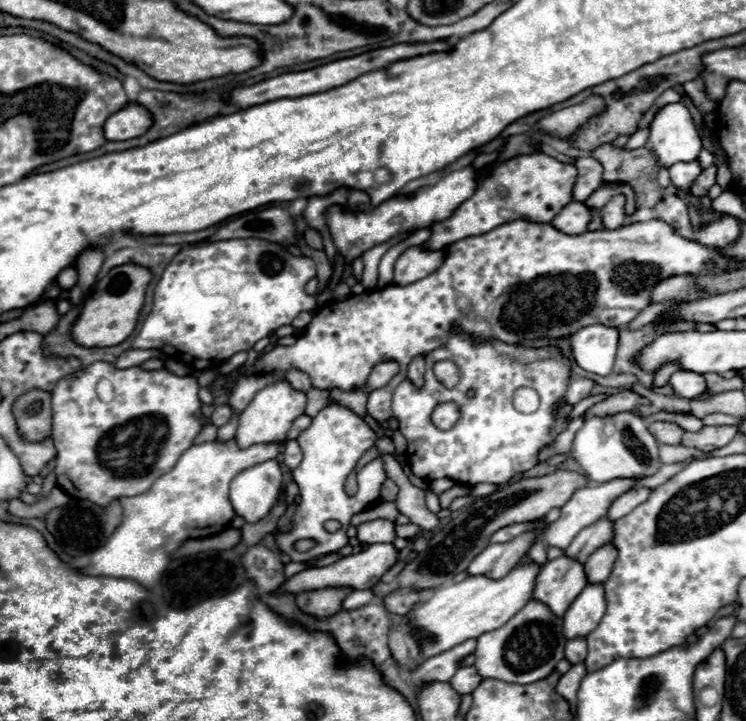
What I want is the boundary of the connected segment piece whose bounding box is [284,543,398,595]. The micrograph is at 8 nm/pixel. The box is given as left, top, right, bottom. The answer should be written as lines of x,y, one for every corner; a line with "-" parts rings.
378,543
378,545
370,545
368,551
360,551
348,557
342,557
340,561
328,565
328,567
310,567
304,569
302,573
290,577
288,581
284,581
284,589
288,589
288,593
302,593
304,589
324,589
324,585
352,585
352,589
372,589
378,579
396,563
398,551
390,545
390,543

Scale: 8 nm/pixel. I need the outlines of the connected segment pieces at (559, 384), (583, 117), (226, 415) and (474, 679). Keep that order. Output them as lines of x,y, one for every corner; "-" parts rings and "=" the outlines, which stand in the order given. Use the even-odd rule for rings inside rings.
456,329
444,347
426,355
424,379
422,389
414,389
406,379
394,391
394,417
398,419
402,435
408,439
412,473
420,479
434,481
448,477
462,485
506,483
516,473
528,471
536,465
538,449
550,443
566,427
566,415
572,409
562,407
558,417
552,415
552,405
562,399
570,381
570,361
564,359
554,347
532,349
522,345
506,345
502,341
474,345
466,333
-
442,359
454,361
462,371
460,383
454,389
442,387
432,373
434,363
-
520,387
532,387
540,395
540,407
536,413
524,415
514,409
512,395
-
470,389
474,389
472,399
466,397
-
444,401
456,401
462,409
458,425
450,431
440,431
430,421
432,409
=
588,97
584,103
568,107
568,109
560,109
556,113
546,115
540,123
538,129
542,133
550,133
554,137
570,137
574,135
574,131
584,125
592,115
598,115
604,109
604,101
600,97
=
216,405
214,411
212,411
212,417
210,417
210,421
212,421
216,427
226,425
230,419
232,419
232,409
230,409
228,405
=
460,667
456,671
456,677
452,677
450,685
452,685
452,689
456,689
456,693
468,695
480,685
480,681
482,681
482,677
476,673
474,667

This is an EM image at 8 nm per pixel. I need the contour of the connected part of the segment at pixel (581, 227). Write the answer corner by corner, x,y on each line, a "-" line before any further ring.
572,201
568,203
554,219
552,219
552,227
556,227
558,231
562,233
568,233
568,235
580,235
586,231
586,225
590,221
590,215
592,211
584,205
584,203
578,203
578,201

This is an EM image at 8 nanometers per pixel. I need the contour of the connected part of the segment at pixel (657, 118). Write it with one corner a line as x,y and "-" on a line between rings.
682,101
666,105
654,115
650,123
648,145
658,157
660,165
664,165
666,169
676,161
698,159
702,141
690,111

